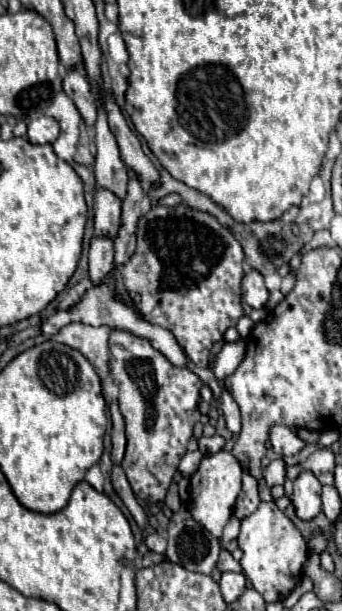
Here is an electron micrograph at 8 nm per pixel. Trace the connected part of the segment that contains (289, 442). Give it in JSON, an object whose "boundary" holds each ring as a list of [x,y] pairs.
{"boundary":[[[272,426],[270,444],[280,458],[296,456],[306,448],[306,442],[302,442],[302,438],[298,438],[298,434],[288,426]]]}

